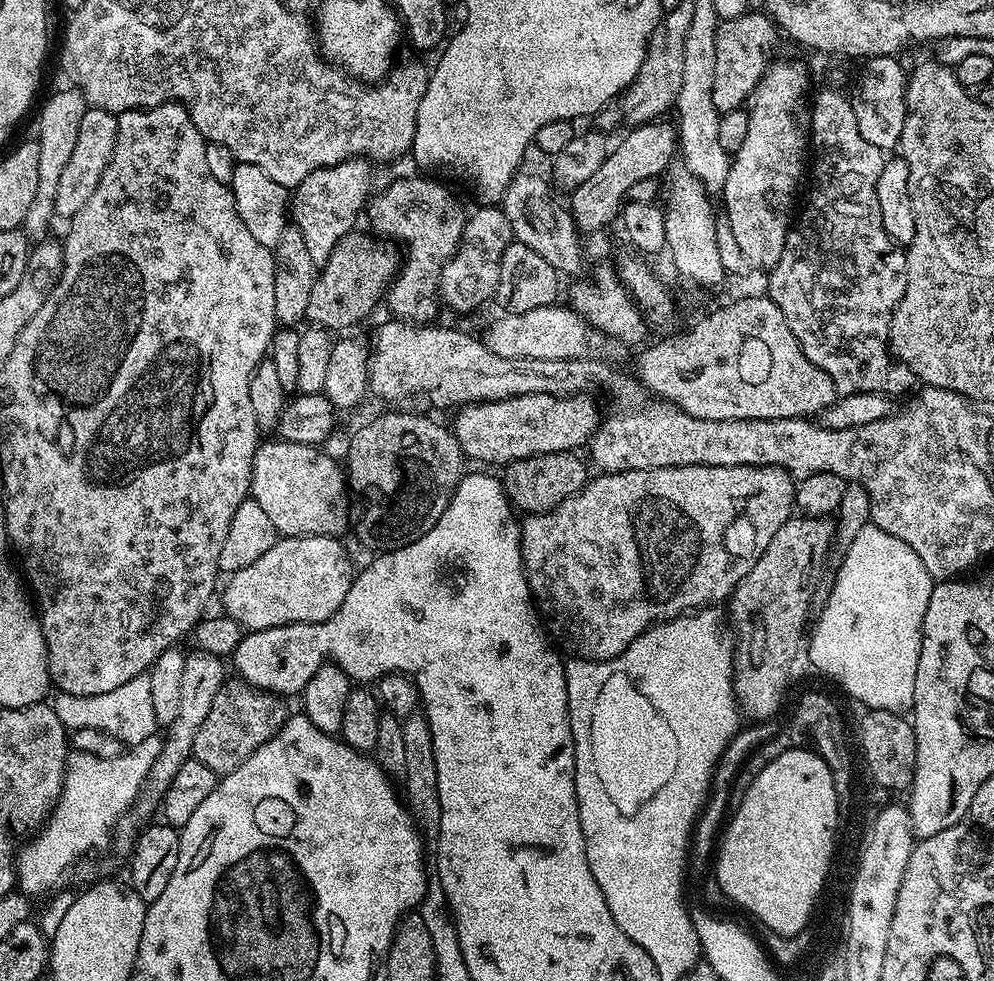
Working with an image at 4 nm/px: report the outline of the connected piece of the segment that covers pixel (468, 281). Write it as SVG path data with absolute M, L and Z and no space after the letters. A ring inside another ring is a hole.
M480 206L469 215L460 246L440 269L439 299L444 300L456 312L472 312L489 299L495 297L500 281L502 256L514 242L512 227L506 218L503 207Z

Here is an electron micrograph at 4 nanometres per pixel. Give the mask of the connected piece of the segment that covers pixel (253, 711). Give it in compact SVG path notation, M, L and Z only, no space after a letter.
M243 682L225 683L214 698L214 706L210 706L210 714L206 714L206 722L198 730L194 738L192 755L202 766L210 766L218 774L233 772L258 746L262 746L280 731L288 719L289 709L284 709L285 701L281 697L263 692L261 688L251 688Z

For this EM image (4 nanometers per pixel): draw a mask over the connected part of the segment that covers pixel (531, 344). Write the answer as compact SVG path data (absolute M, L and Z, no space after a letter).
M559 303L538 306L538 310L526 310L526 314L509 312L492 324L486 335L488 349L502 358L558 358L559 360L586 360L601 355L609 337L593 328L587 320L571 308L560 308Z

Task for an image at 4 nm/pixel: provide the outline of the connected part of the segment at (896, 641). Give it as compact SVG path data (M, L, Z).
M868 523L854 534L854 542L842 553L836 581L828 592L824 609L815 617L820 625L814 643L814 659L820 665L825 678L837 680L854 699L865 704L865 709L890 710L907 713L914 702L914 678L918 674L918 654L922 638L922 622L926 618L926 606L930 602L934 583L926 566L894 534L886 534L878 525Z

